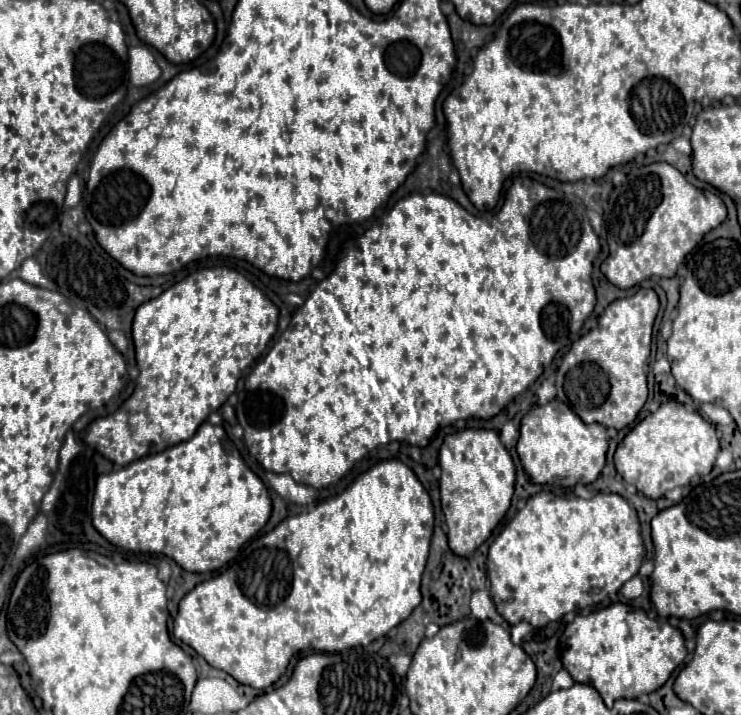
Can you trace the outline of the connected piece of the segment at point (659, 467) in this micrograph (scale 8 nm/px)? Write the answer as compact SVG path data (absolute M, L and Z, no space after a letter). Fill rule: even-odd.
M667 402L623 438L615 452L615 468L627 484L633 484L647 498L657 500L675 486L687 486L695 476L709 474L719 450L719 438L711 422L679 402Z

